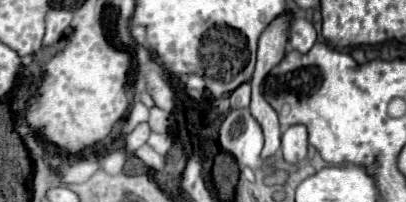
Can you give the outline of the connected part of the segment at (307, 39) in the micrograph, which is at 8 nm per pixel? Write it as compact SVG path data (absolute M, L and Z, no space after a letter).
M294 16L289 29L290 47L304 54L312 48L315 40L317 40L317 32L315 32L312 22Z

